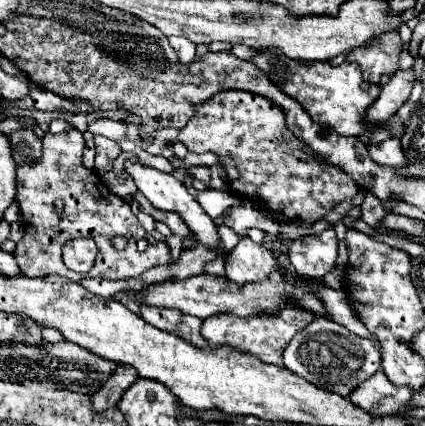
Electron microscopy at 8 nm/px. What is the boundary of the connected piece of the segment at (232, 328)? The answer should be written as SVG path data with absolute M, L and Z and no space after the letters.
M284 306L276 314L268 314L268 316L260 314L248 318L240 318L232 314L216 314L204 320L202 336L208 340L210 346L220 346L220 344L236 346L242 352L252 352L266 364L284 366L282 362L284 348L288 346L294 334L298 334L304 326L308 326L308 322L312 322L312 318L316 318L316 314L308 314L308 310L300 310L300 306Z

